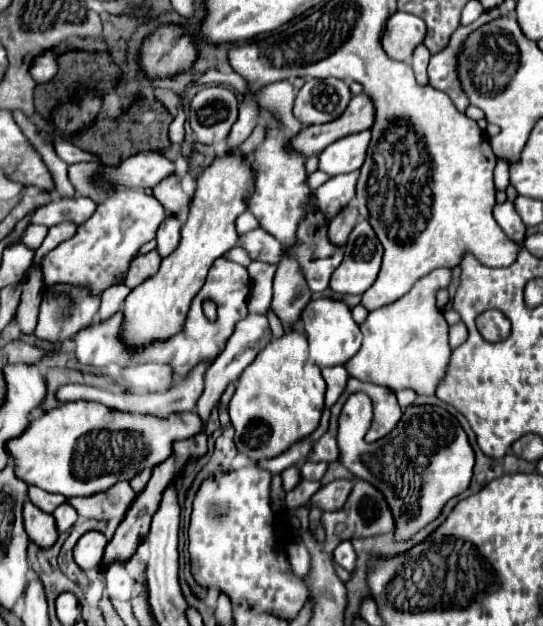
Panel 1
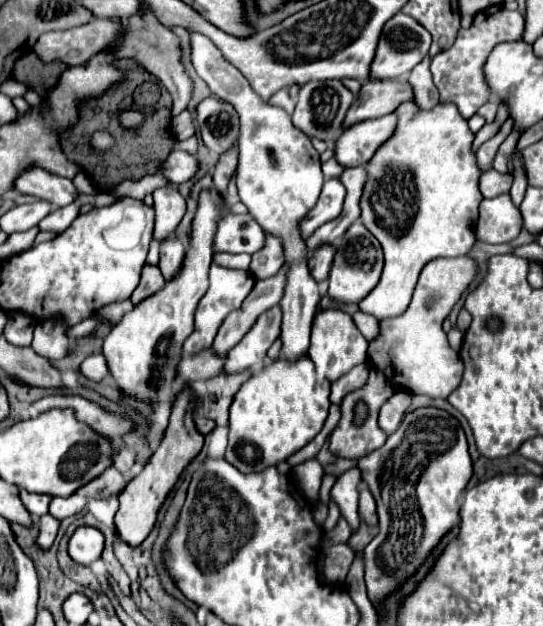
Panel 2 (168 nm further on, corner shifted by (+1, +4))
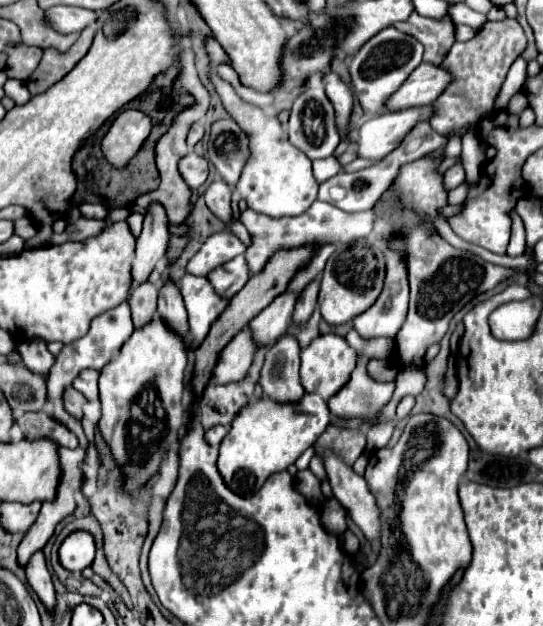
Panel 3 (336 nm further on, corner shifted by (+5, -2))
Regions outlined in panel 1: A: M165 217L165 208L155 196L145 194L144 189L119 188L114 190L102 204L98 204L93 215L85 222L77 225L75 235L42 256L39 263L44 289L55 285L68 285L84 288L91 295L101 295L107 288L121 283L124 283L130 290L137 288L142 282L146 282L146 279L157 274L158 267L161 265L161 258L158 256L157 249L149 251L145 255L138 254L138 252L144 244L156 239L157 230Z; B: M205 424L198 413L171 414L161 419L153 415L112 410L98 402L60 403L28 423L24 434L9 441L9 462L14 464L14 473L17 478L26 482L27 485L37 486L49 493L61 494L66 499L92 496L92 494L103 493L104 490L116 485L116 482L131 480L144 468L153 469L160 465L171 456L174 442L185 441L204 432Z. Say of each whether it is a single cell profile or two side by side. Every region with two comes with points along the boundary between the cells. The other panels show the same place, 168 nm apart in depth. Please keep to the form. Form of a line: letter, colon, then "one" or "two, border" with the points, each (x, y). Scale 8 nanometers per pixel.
A: two, border (138, 254), (129, 263), (129, 267), (125, 272), (124, 282)
B: one

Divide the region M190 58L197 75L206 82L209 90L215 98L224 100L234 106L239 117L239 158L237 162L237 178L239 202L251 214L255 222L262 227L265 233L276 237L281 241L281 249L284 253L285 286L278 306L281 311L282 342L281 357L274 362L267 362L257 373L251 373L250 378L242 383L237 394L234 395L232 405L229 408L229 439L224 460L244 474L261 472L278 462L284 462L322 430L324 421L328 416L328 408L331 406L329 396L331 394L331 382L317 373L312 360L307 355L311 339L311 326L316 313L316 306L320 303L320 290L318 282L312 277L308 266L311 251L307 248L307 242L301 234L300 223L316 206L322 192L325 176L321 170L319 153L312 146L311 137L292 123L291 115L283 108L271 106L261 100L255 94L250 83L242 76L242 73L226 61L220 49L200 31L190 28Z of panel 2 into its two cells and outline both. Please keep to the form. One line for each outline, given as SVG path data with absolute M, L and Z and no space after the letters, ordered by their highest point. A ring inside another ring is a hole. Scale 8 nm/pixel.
M190 28L190 58L197 75L206 82L215 98L234 106L239 117L239 158L237 178L239 202L251 214L265 233L281 241L284 253L285 286L278 306L281 311L281 357L288 361L307 355L311 326L320 303L318 282L308 266L311 251L301 234L300 223L316 206L325 176L321 170L319 153L312 146L311 137L292 123L291 115L283 108L271 106L255 94L242 73L226 61L220 49L200 31Z
M301 354L295 361L283 357L267 362L257 373L251 373L250 378L242 383L234 395L229 408L229 439L224 460L244 474L261 472L278 462L284 462L322 430L324 421L331 406L329 396L331 382L317 373L308 355Z

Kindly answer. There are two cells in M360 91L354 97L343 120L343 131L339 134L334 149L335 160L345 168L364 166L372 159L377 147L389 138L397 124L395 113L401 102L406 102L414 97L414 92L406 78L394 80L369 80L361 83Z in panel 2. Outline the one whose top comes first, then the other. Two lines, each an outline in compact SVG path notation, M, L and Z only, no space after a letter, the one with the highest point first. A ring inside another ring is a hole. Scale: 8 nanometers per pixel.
M406 78L394 80L369 80L361 83L360 91L354 97L343 120L343 129L393 114L401 102L414 97L414 92Z
M396 113L364 120L343 129L335 143L335 160L345 168L364 166L372 159L377 147L389 138L397 124Z

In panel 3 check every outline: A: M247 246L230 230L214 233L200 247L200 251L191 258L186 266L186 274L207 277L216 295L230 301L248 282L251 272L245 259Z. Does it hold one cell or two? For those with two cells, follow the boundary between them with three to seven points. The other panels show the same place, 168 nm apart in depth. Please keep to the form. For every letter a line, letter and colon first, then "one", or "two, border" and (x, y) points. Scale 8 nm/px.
A: two, border (244, 255), (235, 255), (214, 267), (207, 276)

